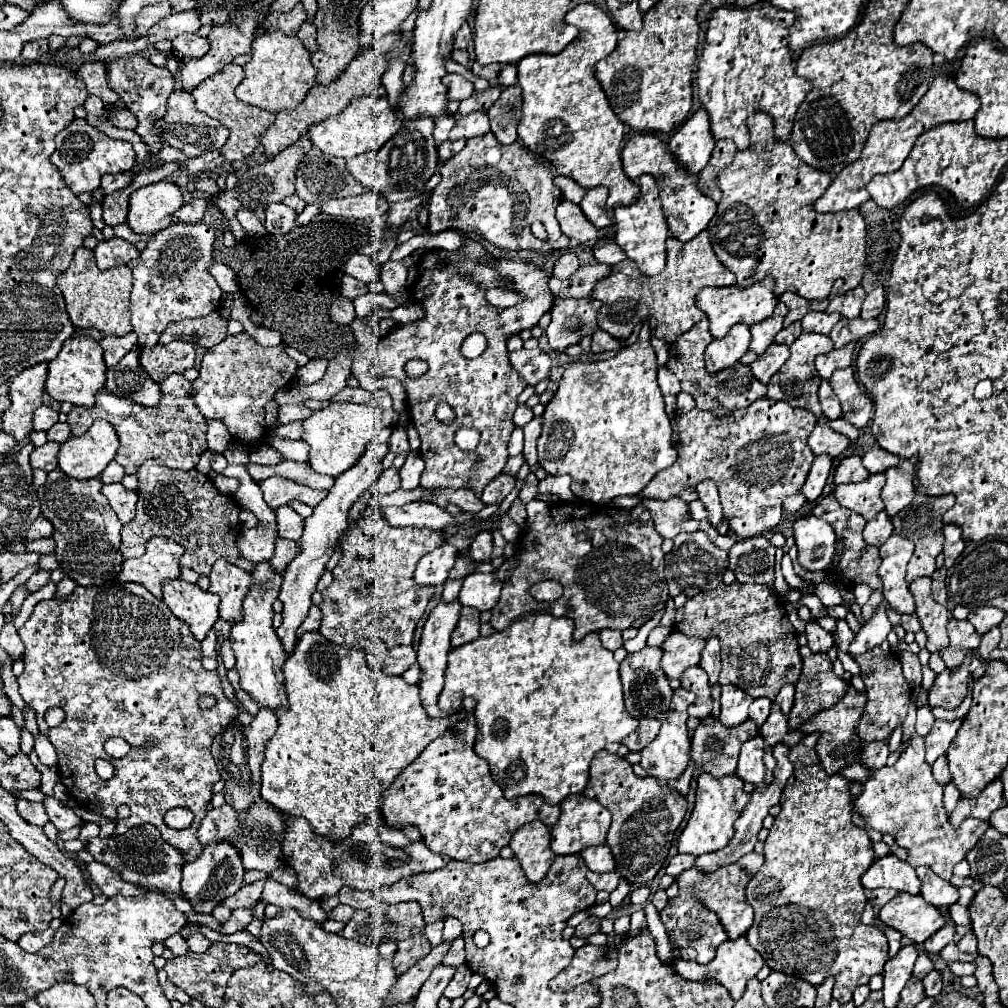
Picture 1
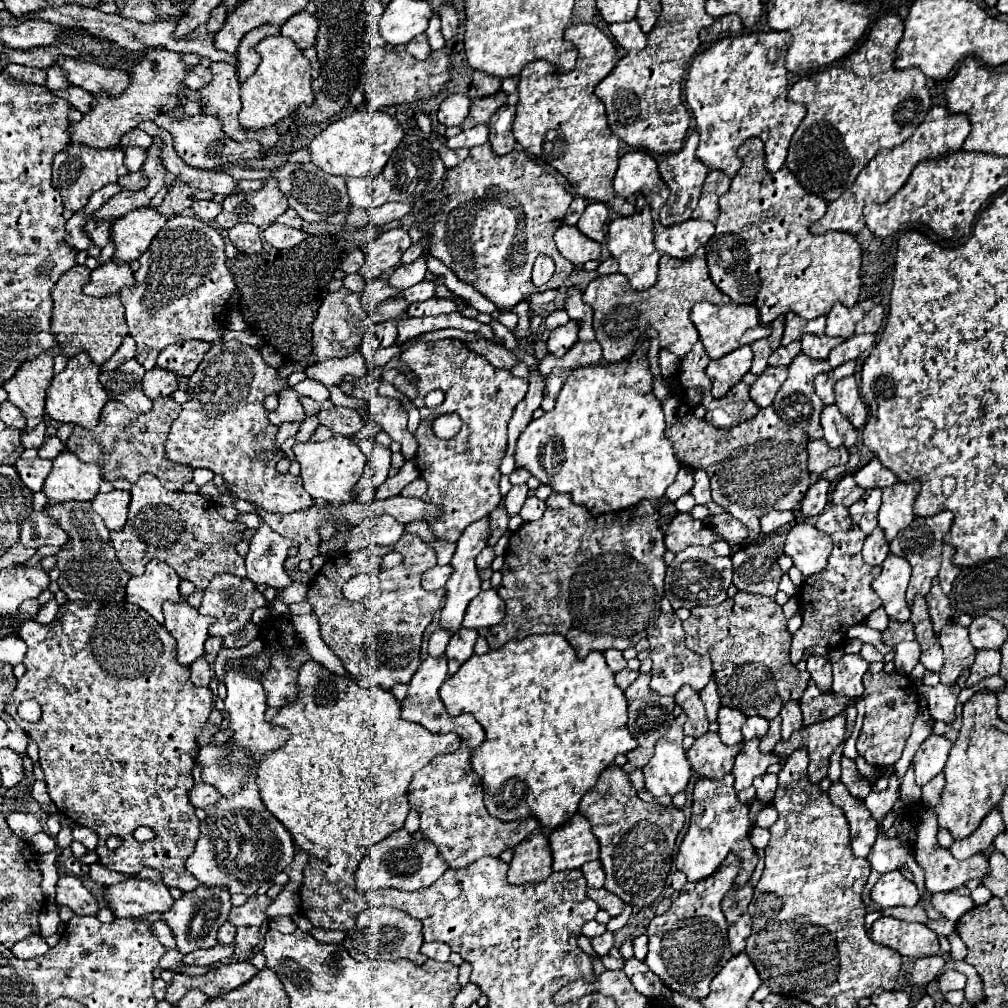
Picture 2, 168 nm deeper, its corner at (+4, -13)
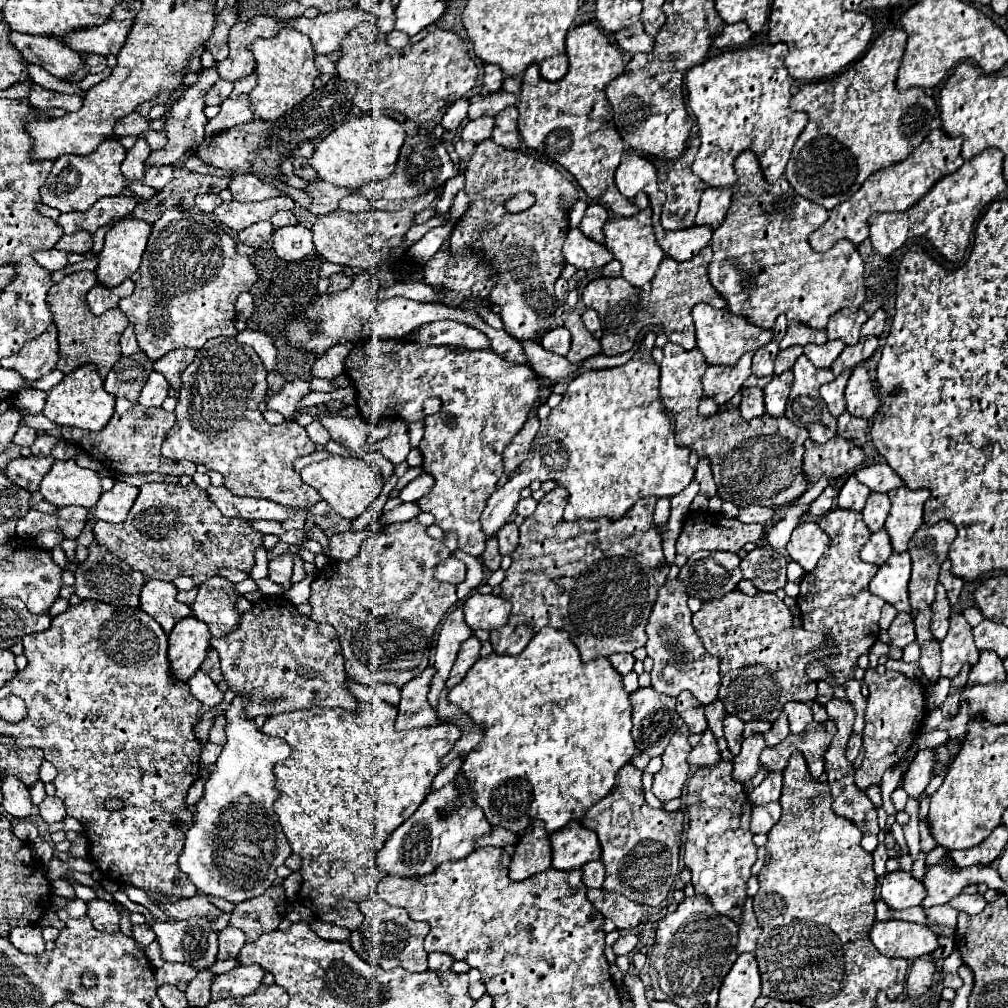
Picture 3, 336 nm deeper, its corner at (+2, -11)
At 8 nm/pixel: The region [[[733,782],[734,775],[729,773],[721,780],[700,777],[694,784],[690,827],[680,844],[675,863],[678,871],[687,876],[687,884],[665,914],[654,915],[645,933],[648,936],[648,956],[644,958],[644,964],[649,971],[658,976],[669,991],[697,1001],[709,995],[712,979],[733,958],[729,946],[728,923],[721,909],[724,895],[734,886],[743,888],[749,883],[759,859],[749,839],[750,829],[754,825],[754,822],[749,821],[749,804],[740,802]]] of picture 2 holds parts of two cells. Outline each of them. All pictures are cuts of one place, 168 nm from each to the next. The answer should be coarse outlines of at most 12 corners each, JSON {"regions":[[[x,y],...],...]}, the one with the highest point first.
{"regions":[[[734,775],[700,777],[676,855],[687,882],[713,876],[730,853],[736,888],[758,864],[749,804]],[[740,859],[687,882],[651,919],[644,964],[704,1000],[733,958],[724,895]]]}

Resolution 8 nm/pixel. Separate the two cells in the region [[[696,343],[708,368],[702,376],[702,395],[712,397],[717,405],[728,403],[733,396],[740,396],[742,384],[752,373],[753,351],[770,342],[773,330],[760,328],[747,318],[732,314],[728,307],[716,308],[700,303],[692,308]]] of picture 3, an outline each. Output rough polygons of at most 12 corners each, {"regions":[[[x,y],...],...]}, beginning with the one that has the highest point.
{"regions":[[[693,306],[697,347],[708,365],[736,365],[772,329],[728,307]],[[753,351],[733,366],[708,365],[702,395],[717,405],[740,396]]]}

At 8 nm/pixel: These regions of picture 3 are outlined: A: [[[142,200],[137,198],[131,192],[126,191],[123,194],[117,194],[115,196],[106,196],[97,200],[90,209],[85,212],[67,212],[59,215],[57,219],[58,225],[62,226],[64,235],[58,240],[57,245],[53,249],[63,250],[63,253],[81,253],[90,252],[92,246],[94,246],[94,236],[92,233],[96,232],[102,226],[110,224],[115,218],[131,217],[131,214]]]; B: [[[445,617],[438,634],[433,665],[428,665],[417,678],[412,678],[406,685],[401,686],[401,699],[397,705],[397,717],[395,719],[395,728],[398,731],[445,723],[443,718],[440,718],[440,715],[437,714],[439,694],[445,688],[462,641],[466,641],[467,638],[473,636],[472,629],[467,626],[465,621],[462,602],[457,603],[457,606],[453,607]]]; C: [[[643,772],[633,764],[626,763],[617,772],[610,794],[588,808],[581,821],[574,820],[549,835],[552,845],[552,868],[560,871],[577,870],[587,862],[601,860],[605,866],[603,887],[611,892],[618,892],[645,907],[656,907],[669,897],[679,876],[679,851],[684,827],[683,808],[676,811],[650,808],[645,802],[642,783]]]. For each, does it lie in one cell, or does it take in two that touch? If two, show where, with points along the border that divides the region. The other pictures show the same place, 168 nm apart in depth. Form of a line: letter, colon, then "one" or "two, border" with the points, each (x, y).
A: two, border (91, 233), (85, 229), (78, 229), (64, 235)
B: two, border (433, 664), (435, 672), (429, 683), (427, 697), (429, 703), (436, 709)
C: two, border (581, 821), (583, 825), (595, 833), (599, 842), (601, 859)

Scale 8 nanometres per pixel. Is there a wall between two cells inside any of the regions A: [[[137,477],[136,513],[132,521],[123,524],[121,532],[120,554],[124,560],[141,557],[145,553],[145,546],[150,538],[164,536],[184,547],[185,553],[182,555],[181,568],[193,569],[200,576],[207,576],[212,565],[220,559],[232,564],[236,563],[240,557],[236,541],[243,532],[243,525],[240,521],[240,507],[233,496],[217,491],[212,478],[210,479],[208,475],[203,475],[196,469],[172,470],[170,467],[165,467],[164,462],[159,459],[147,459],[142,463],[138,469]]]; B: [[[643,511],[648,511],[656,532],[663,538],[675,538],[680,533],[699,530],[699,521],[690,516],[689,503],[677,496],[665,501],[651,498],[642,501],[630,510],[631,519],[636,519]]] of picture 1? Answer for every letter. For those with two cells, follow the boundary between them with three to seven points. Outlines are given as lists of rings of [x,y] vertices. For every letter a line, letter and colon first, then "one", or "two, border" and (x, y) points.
A: one
B: one

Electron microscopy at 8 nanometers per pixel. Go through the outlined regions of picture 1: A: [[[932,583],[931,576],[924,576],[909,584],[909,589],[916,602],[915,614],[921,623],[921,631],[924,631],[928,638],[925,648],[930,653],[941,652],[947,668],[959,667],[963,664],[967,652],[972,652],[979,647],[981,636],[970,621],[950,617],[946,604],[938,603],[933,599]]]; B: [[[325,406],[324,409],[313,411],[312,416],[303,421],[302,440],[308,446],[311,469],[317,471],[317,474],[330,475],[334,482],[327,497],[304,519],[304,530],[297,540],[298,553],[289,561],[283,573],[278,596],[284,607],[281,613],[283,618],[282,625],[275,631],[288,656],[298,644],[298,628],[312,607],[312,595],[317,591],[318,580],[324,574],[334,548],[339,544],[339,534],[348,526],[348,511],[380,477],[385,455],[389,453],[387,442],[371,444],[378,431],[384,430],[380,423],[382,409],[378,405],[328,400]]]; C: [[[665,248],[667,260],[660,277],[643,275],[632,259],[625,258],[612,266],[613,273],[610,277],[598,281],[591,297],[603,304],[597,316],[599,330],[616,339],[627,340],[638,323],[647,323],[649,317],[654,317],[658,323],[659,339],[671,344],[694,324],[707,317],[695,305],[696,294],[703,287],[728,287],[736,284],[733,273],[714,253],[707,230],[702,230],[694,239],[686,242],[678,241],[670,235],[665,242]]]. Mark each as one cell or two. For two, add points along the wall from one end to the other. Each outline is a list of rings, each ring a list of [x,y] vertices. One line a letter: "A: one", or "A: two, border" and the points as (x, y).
A: two, border (951, 617), (946, 624), (948, 644), (941, 652)
B: two, border (370, 444), (365, 447), (352, 466), (334, 479)
C: one

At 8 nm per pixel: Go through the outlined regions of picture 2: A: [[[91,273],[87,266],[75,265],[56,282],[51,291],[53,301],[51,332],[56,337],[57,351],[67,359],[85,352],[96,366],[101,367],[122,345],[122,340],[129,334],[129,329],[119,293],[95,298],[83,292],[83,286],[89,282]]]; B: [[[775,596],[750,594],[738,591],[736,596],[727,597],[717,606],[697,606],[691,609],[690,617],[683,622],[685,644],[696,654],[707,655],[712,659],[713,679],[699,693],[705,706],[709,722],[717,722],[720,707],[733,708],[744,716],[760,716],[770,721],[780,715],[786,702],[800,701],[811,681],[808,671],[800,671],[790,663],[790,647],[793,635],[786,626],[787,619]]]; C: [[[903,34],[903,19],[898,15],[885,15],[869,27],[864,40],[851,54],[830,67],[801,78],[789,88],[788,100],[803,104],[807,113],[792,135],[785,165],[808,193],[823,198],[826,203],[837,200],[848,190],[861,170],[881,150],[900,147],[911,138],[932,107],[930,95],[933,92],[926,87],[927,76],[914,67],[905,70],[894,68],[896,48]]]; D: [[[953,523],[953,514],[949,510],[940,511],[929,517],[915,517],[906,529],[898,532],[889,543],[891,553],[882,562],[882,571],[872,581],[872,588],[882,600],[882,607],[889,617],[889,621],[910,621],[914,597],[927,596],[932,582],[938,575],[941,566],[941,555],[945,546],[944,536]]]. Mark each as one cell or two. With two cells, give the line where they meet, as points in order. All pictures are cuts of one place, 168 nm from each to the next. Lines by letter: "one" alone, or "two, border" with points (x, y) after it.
A: one
B: two, border (714, 679), (718, 693), (721, 706)
C: one
D: two, border (891, 553), (902, 556), (910, 566), (910, 577), (904, 595), (908, 605)

